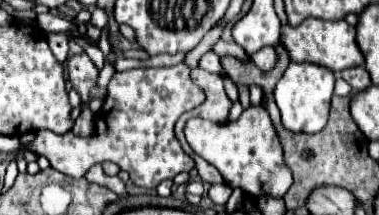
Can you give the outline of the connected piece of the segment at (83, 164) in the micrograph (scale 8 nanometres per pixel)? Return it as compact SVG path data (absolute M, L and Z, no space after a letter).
M183 63L159 69L139 67L117 71L107 85L107 101L97 113L95 137L77 137L75 133L59 135L43 129L35 133L35 139L25 143L21 151L31 149L37 155L45 155L53 169L75 179L81 179L95 163L113 161L129 173L135 185L145 189L157 187L161 181L193 169L193 159L183 155L179 141L173 141L173 125L179 115L205 101L205 93L191 83L189 73L191 69Z

